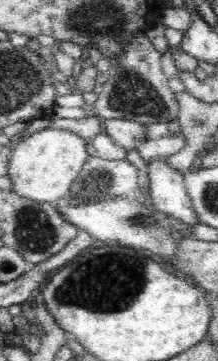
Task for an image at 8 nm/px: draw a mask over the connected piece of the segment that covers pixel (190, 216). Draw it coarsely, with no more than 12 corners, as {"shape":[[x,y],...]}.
{"shape":[[167,158],[149,166],[154,207],[187,227],[198,224],[183,174]]}

